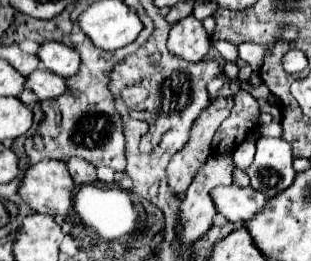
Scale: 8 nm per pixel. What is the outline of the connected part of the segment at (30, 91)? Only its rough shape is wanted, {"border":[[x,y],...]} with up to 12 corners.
{"border":[[36,69],[18,95],[34,105],[64,93],[64,79]]}

